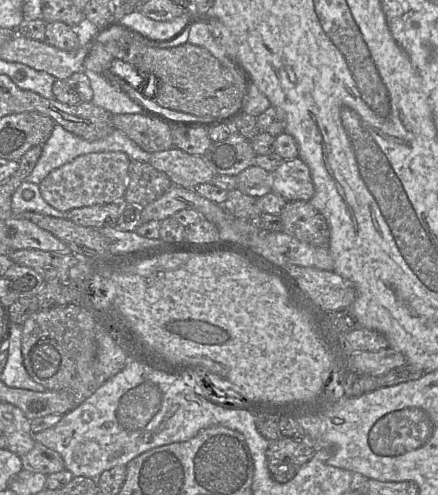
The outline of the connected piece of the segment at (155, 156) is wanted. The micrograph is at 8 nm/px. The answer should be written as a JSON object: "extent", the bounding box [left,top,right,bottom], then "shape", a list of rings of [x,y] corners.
{"extent":[148,147,216,189],"shape":[[[176,147],[151,153],[148,163],[165,173],[173,185],[186,189],[210,183],[216,175],[203,156],[191,155]]]}

